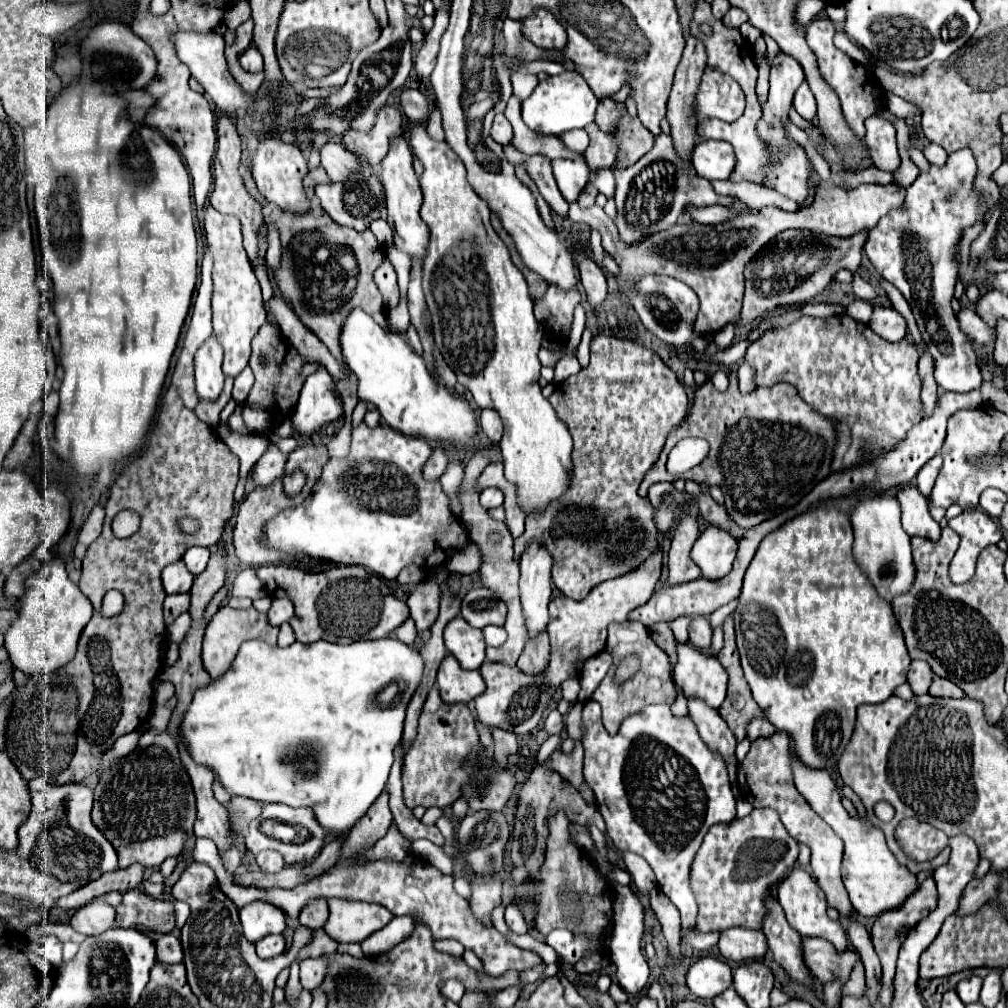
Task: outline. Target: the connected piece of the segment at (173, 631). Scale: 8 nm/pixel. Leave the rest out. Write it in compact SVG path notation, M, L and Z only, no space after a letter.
M183 613L181 617L177 617L177 619L167 627L167 635L169 635L169 639L171 639L173 643L181 643L181 639L185 637L185 631L189 629L189 623L191 623L189 613Z

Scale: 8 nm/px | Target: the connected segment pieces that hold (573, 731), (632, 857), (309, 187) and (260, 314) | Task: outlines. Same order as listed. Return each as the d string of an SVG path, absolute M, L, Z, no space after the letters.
M575 703L573 707L571 707L571 711L567 713L567 717L565 717L565 723L567 723L567 733L571 735L571 739L581 739L581 735L583 735L583 729L581 729L581 707L583 707L583 703Z
M621 851L621 857L625 861L625 865L629 867L629 873L633 877L633 883L637 885L637 889L641 893L647 893L655 887L655 879L653 879L653 871L651 867L645 863L645 859L641 859L639 855L635 853L629 853L629 851Z
M317 167L317 169L309 171L303 180L303 184L306 195L310 200L314 196L315 186L319 183L325 183L325 181L329 181L329 177L325 175L325 171L323 171L321 167Z
M207 205L203 227L207 233L207 241L213 253L213 335L219 341L219 345L225 351L223 359L223 373L225 375L239 375L251 355L251 341L257 335L259 327L267 323L267 313L263 307L261 287L255 277L253 265L249 263L249 257L243 249L243 231L241 221L237 221L235 215L223 215L215 211L211 205Z

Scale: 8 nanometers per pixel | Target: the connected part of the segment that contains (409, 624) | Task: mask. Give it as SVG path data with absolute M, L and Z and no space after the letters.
M407 619L397 631L395 631L395 639L403 641L403 643L413 643L415 641L415 635L417 635L417 629L415 629L415 623L411 619Z

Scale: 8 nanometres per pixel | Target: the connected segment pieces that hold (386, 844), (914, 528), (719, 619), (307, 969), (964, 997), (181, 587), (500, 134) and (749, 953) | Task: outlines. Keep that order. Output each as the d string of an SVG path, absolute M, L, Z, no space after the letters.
M391 827L387 831L387 835L383 839L379 839L369 851L367 851L367 859L389 859L389 861L405 861L411 855L411 843L399 835L399 831L395 827Z
M905 485L897 491L897 499L901 503L901 511L903 511L903 529L913 537L925 537L931 541L937 541L941 535L941 527L939 523L929 515L927 509L927 499L919 493L919 489L915 485Z
M735 599L729 603L729 605L725 605L725 607L721 607L721 609L717 609L711 617L709 617L709 621L711 621L711 627L715 629L715 627L721 627L723 625L723 621L735 611L738 605L738 599Z
M325 957L301 961L301 981L311 981L311 991L325 977Z
M973 975L969 979L963 979L957 983L957 995L961 997L961 1001L967 1005L967 1003L977 1003L979 1001L979 991L981 991L981 983L983 979Z
M179 559L179 561L169 563L169 567L163 569L161 579L163 579L163 587L167 593L189 593L195 575Z
M503 113L495 115L495 121L493 121L493 127L491 127L491 137L499 143L499 145L507 145L513 137L513 129L511 129L511 123L507 121L507 117Z
M729 927L721 931L717 943L721 955L731 961L753 961L761 959L767 953L767 943L763 931L745 929L745 927Z

